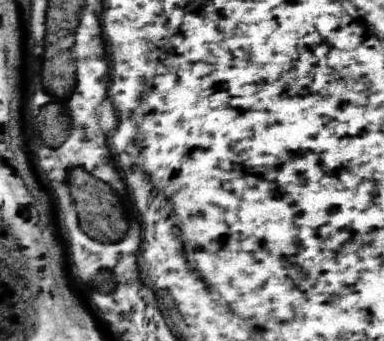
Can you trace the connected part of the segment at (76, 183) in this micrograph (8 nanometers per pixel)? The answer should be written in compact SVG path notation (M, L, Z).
M73 168L69 172L69 188L71 188L71 198L77 206L77 214L79 214L79 222L81 222L81 228L87 236L91 236L93 240L99 240L99 242L117 242L123 238L123 226L121 226L121 216L123 216L123 208L121 208L121 202L117 198L117 194L111 190L111 186L107 186L105 182L97 180L93 174L85 172L83 168Z

